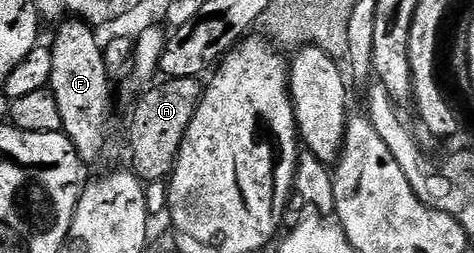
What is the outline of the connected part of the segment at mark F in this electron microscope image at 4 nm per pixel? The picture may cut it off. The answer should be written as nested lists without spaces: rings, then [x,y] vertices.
[[[77,17],[67,18],[57,24],[58,32],[54,35],[54,43],[50,47],[52,53],[52,77],[48,90],[56,97],[56,105],[60,105],[60,121],[62,131],[82,158],[83,164],[94,163],[106,151],[106,142],[110,139],[110,87],[112,80],[108,77],[108,69],[102,56],[103,44],[98,43],[98,35],[93,26],[83,23]]]

